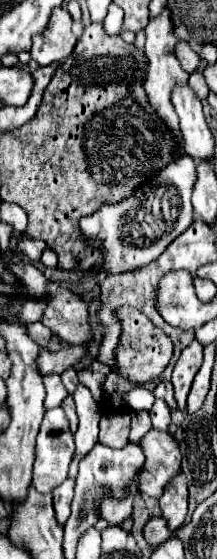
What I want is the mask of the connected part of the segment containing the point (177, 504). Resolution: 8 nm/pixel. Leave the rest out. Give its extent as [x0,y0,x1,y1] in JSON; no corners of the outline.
[159,473,187,531]

